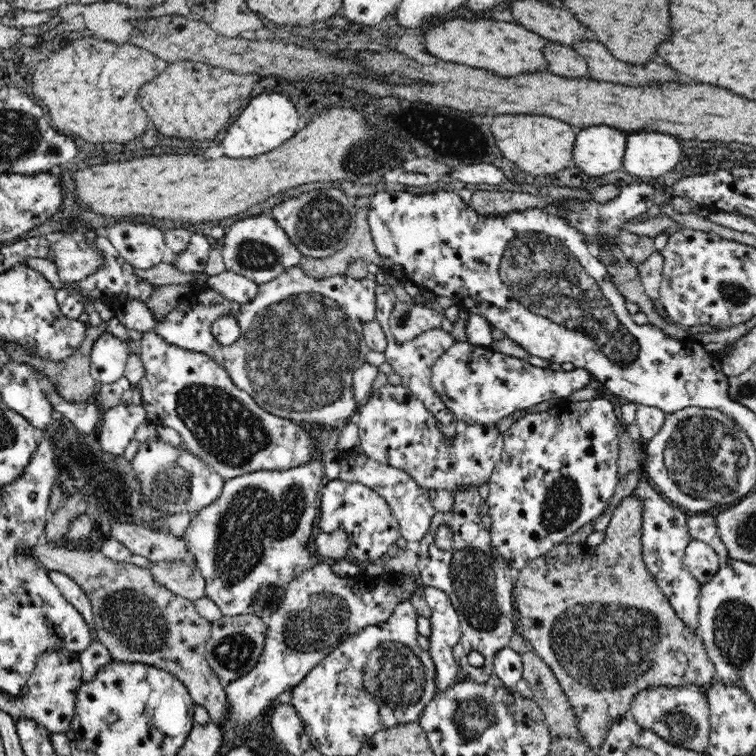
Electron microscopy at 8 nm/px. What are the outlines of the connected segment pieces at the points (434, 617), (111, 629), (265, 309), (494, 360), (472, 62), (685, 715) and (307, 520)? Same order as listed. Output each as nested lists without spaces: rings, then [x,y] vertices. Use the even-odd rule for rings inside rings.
[[[433,587],[421,588],[420,592],[431,608],[431,646],[428,655],[435,668],[435,690],[445,691],[458,678],[458,663],[454,660],[452,650],[460,641],[459,616],[445,592]]]
[[[48,542],[36,544],[27,554],[48,572],[64,572],[86,591],[94,611],[94,630],[114,661],[139,662],[168,671],[186,685],[197,705],[208,709],[212,722],[223,725],[227,709],[224,685],[205,656],[212,623],[199,615],[193,601],[156,581],[150,569],[106,557],[100,549],[70,550]]]
[[[298,263],[288,267],[278,278],[259,285],[258,294],[246,304],[226,300],[210,289],[192,287],[180,296],[176,308],[164,320],[154,320],[147,305],[137,300],[126,302],[115,315],[128,330],[141,333],[156,330],[166,342],[214,357],[230,373],[236,386],[254,396],[258,406],[266,412],[297,425],[316,426],[328,437],[335,438],[346,424],[354,421],[362,403],[354,397],[353,372],[367,362],[367,354],[372,349],[363,336],[363,326],[366,322],[376,321],[377,286],[372,277],[362,280],[354,280],[346,274],[321,279],[310,277]],[[224,316],[233,316],[241,331],[240,339],[230,346],[218,344],[211,334],[213,322]]]
[[[456,341],[434,362],[432,383],[442,402],[454,413],[454,420],[465,423],[494,425],[514,412],[529,409],[535,404],[556,399],[559,402],[573,392],[595,385],[594,376],[583,368],[554,371],[534,367],[528,361],[478,347],[469,342]]]
[[[495,19],[464,21],[450,20],[428,30],[425,46],[438,58],[446,62],[466,64],[470,68],[482,68],[502,78],[512,78],[530,72],[548,70],[549,61],[544,55],[549,41],[534,32],[529,32],[522,25],[499,22]]]
[[[696,685],[646,688],[634,696],[627,715],[642,728],[651,730],[666,742],[694,752],[704,753],[709,745],[710,711],[704,688]]]
[[[316,461],[285,471],[258,471],[235,476],[223,482],[221,495],[202,508],[190,522],[183,537],[198,561],[206,582],[205,597],[215,602],[223,617],[246,614],[252,596],[261,586],[282,586],[295,580],[302,572],[318,565],[318,556],[308,552],[308,540],[318,516],[318,491],[323,467]]]

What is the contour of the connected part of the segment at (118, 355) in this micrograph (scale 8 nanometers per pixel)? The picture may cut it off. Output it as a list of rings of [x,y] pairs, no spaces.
[[[106,332],[94,342],[91,350],[91,373],[96,382],[110,384],[124,377],[131,352],[128,342]]]

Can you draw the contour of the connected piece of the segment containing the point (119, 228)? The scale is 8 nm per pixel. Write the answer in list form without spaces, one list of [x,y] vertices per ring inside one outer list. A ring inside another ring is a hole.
[[[117,223],[107,232],[119,255],[135,269],[148,270],[168,259],[163,232],[152,224]]]

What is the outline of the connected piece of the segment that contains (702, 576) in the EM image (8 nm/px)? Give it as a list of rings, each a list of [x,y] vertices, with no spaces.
[[[691,540],[686,548],[683,563],[688,572],[702,586],[714,579],[723,560],[706,542]]]

